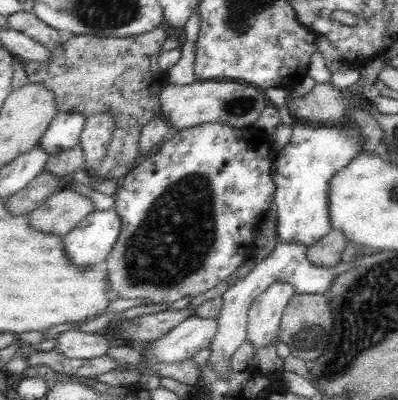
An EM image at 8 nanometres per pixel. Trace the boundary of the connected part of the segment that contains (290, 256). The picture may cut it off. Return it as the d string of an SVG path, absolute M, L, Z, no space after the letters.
M278 241L275 249L261 261L256 261L255 266L248 274L238 279L223 295L222 309L217 317L218 329L214 340L210 343L210 359L208 362L215 368L215 372L227 381L230 376L231 356L236 352L239 346L247 340L248 331L248 310L258 298L273 282L288 282L298 294L323 294L328 295L330 284L334 282L338 276L338 268L334 267L318 267L308 260L306 257L306 245L300 243L288 243L286 241Z

